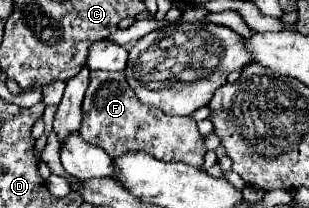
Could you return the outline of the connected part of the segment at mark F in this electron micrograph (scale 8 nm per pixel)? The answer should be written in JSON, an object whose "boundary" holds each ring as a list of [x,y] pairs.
{"boundary":[[[91,71],[89,89],[83,99],[83,123],[79,133],[83,141],[101,147],[111,157],[121,157],[129,151],[145,151],[161,161],[181,161],[201,167],[207,151],[193,117],[173,117],[155,107],[143,105],[123,73]]]}

